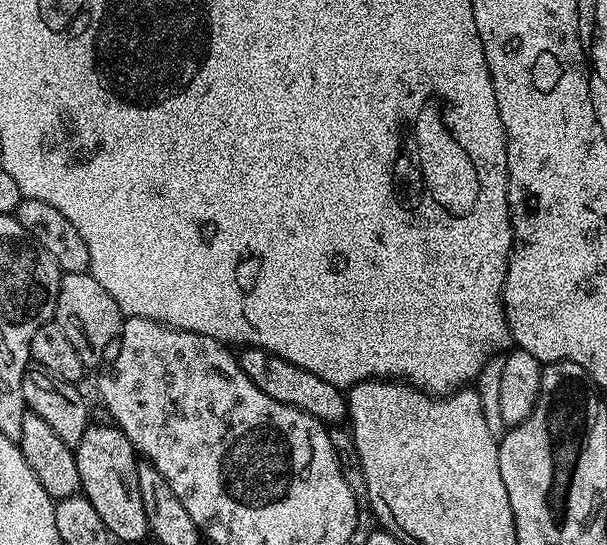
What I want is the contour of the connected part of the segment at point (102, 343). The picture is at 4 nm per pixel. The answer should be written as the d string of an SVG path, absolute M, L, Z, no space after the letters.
M90 271L65 272L60 275L54 323L59 324L61 330L65 330L65 335L77 350L84 366L102 362L107 347L109 352L118 341L124 319L117 302L113 302L113 294L109 294L109 290L105 290L105 286L101 286L101 282L97 282L97 278L93 278Z

